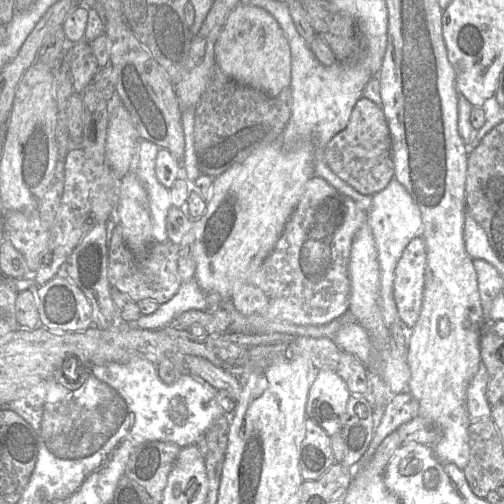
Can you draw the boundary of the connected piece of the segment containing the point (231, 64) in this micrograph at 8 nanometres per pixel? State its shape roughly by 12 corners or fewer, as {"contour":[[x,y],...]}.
{"contour":[[240,3],[215,45],[236,82],[277,97],[291,53],[275,18]]}

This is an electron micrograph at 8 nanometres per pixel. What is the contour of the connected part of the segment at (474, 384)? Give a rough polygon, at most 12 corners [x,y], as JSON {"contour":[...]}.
{"contour":[[484,364],[467,390],[470,422],[491,418]]}

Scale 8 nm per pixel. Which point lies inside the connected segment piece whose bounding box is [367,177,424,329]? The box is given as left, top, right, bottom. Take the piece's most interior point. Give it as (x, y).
(395, 219)

